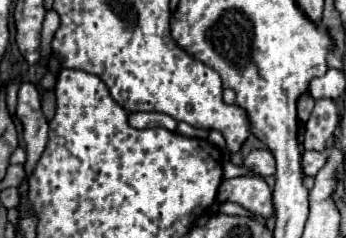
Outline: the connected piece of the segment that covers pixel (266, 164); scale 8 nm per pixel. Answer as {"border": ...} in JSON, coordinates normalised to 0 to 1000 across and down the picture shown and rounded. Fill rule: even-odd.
{"border":[[[740,626],[705,668],[705,702],[717,702],[734,731],[772,744],[798,723],[798,685],[775,626]]]}

